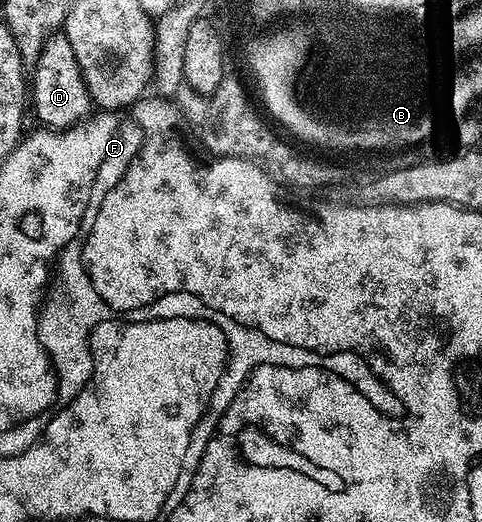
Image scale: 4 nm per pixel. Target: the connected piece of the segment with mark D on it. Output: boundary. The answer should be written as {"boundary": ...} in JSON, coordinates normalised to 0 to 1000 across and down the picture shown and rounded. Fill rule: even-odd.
{"boundary":[[[124,61],[100,73],[81,113],[68,121],[68,134],[73,146],[66,144],[60,161],[60,195],[68,211],[73,203],[83,243],[129,253],[191,222],[193,197],[168,146],[160,107],[151,107],[151,84],[143,84],[137,63]]]}

